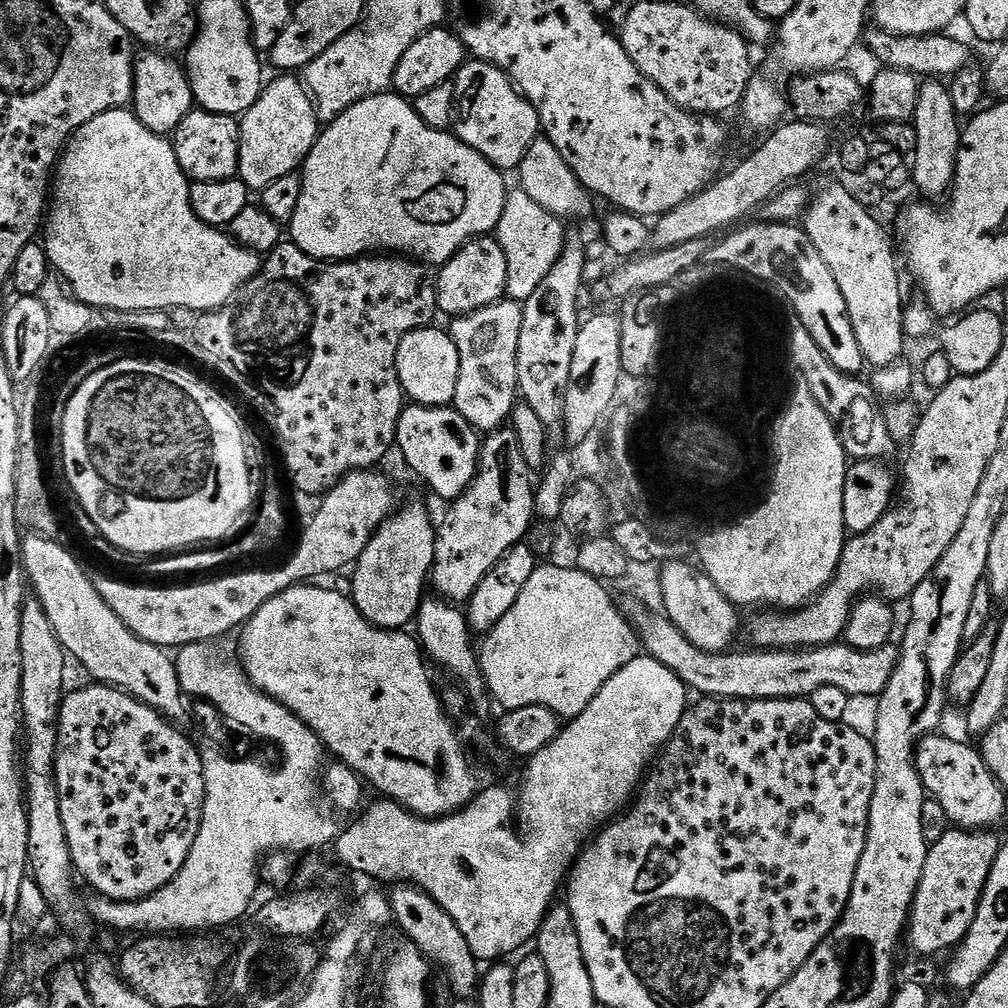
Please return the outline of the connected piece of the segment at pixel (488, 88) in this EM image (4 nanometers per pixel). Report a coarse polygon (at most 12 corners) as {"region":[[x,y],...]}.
{"region":[[501,68],[454,77],[454,135],[519,169],[540,113]]}

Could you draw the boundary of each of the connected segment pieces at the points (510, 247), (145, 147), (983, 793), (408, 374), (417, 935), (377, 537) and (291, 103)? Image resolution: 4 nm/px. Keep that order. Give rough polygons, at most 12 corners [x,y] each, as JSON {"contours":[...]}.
{"contours":[[[513,187],[494,238],[507,299],[542,286],[564,249],[561,217]],[[128,108],[68,141],[42,243],[116,314],[232,303],[261,253],[194,214]],[[929,734],[916,745],[925,793],[949,821],[988,830],[1005,789],[960,740]],[[437,326],[398,346],[405,397],[427,408],[451,405],[458,346]],[[423,889],[388,897],[396,926],[462,998],[480,966],[457,923]],[[393,511],[354,565],[350,599],[377,628],[411,625],[436,529]],[[278,76],[240,121],[238,178],[263,191],[320,133],[299,77]]]}

